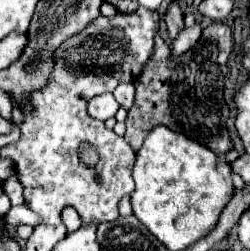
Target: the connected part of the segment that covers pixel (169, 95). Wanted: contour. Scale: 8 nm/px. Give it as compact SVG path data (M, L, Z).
M213 23L205 27L199 43L179 59L171 59L169 45L159 35L155 37L155 51L137 79L135 103L129 109L125 121L125 139L133 151L141 149L145 137L157 125L165 125L177 133L183 133L207 145L217 155L225 155L233 147L225 127L229 107L223 99L223 81L227 75L227 57L231 55L231 49L233 29L225 23Z

